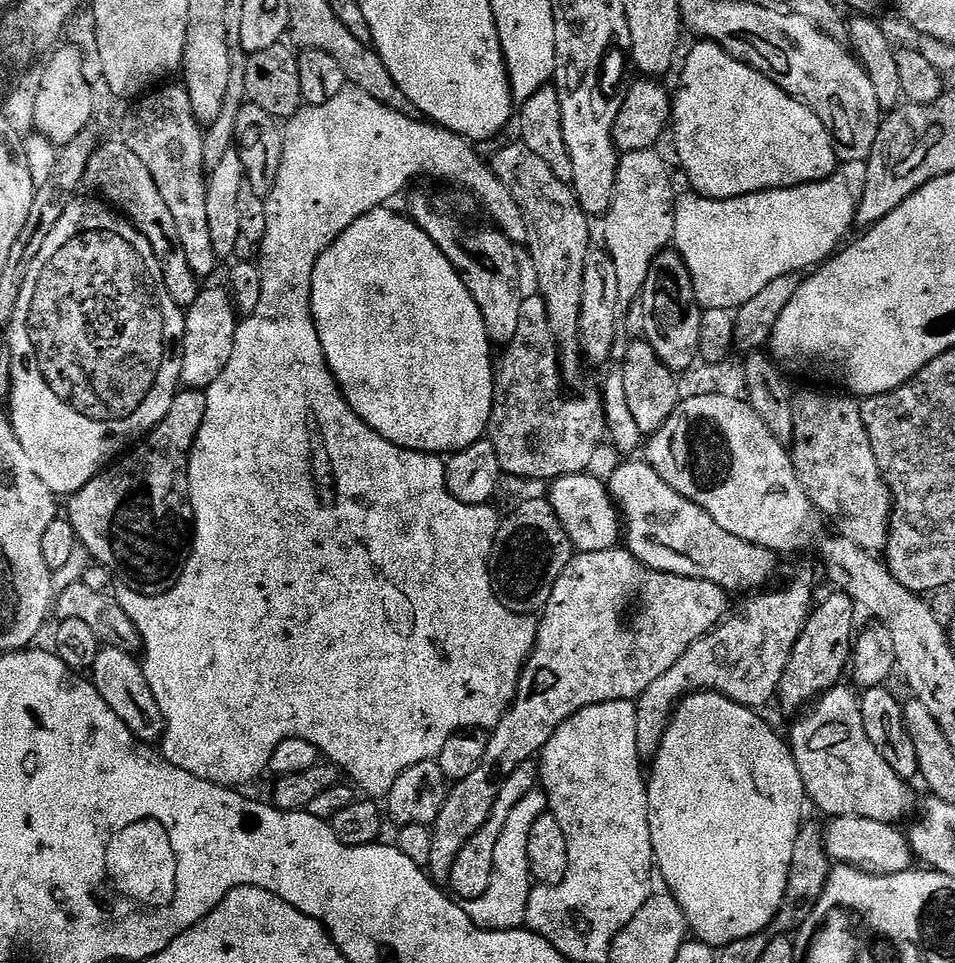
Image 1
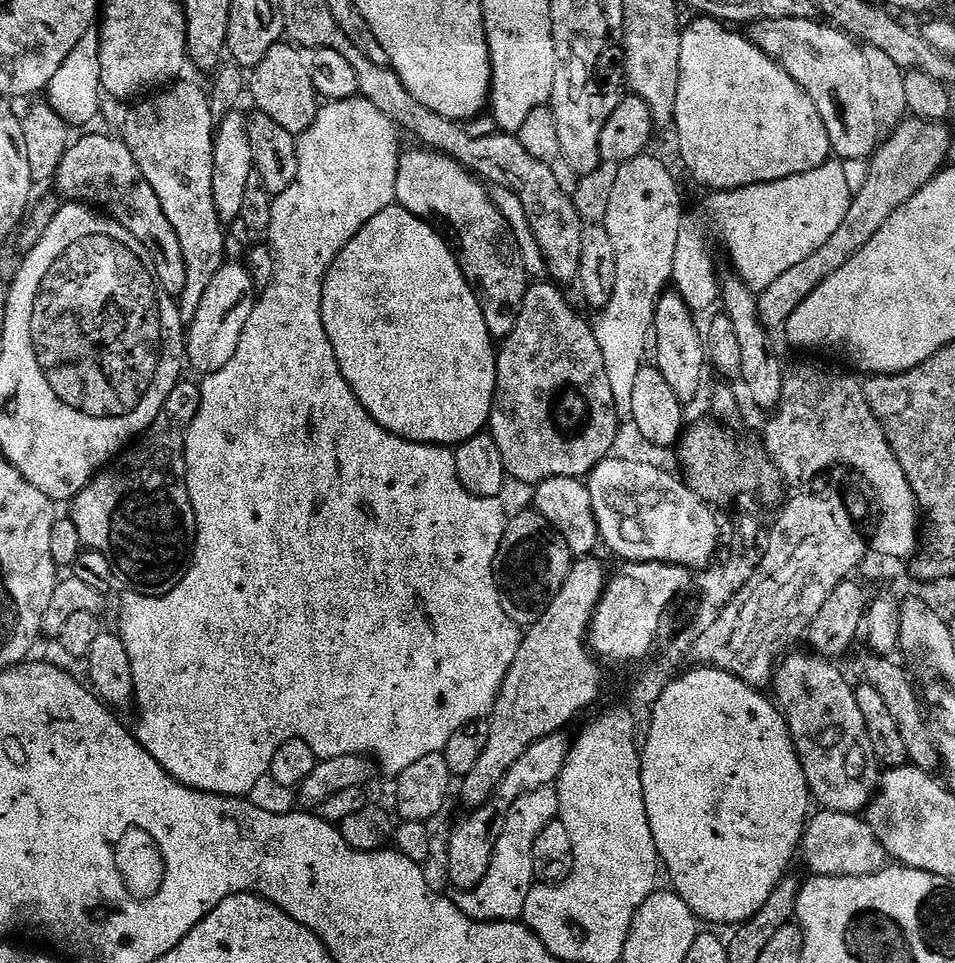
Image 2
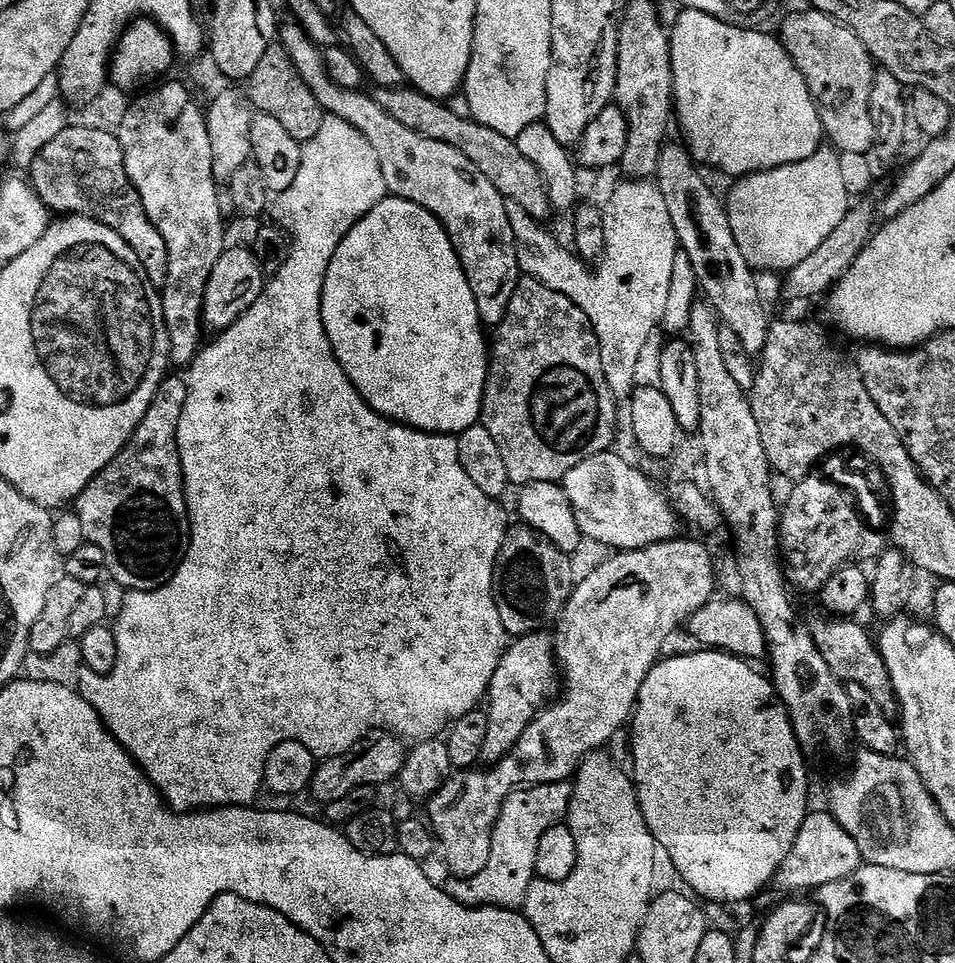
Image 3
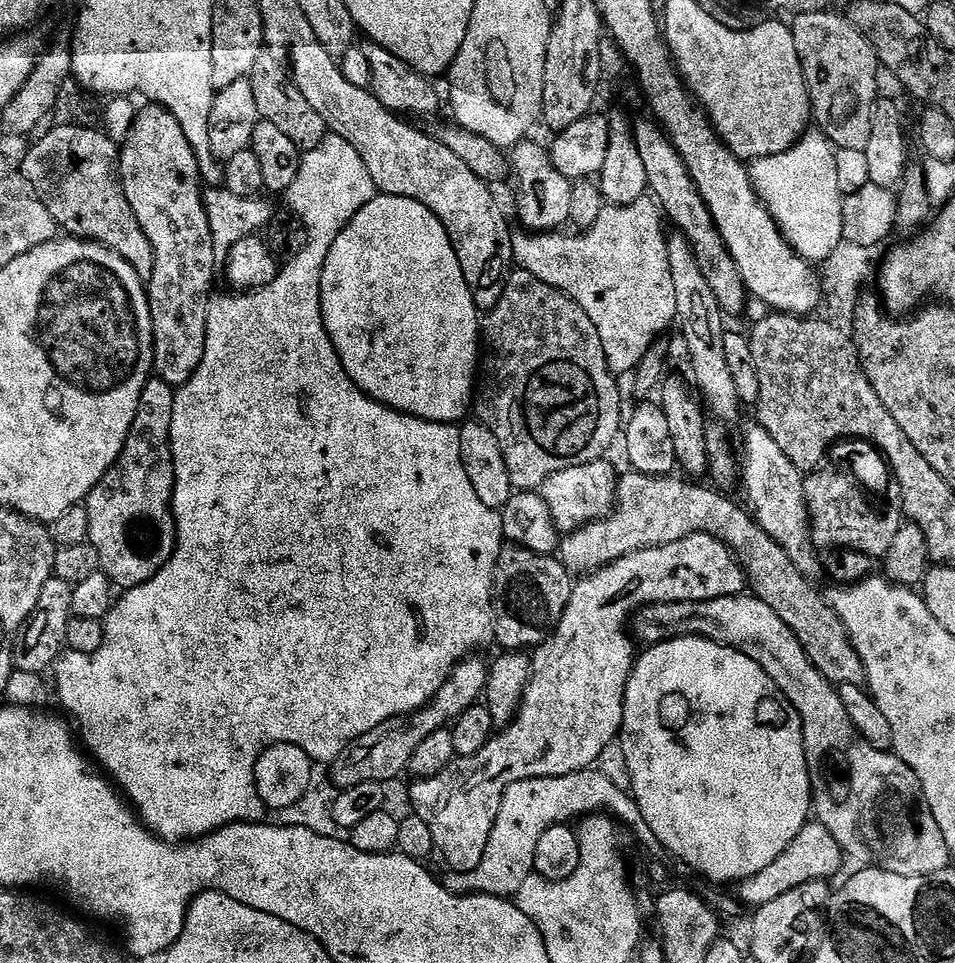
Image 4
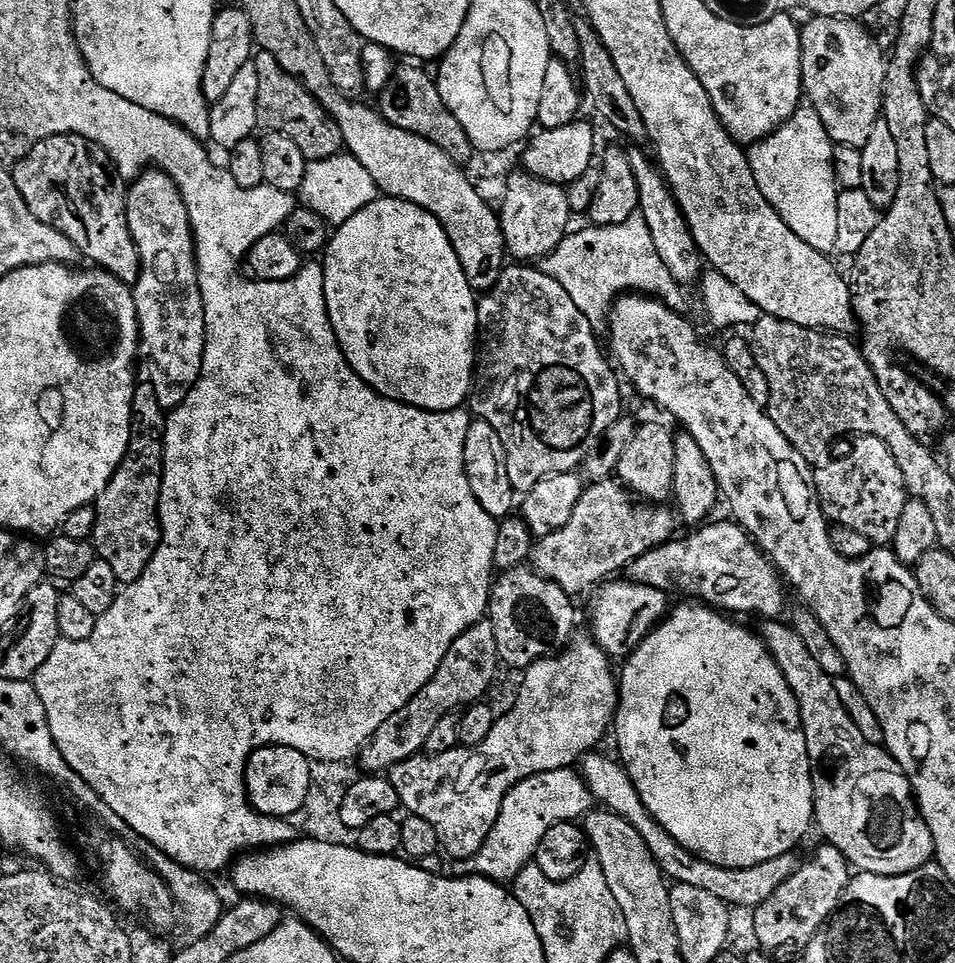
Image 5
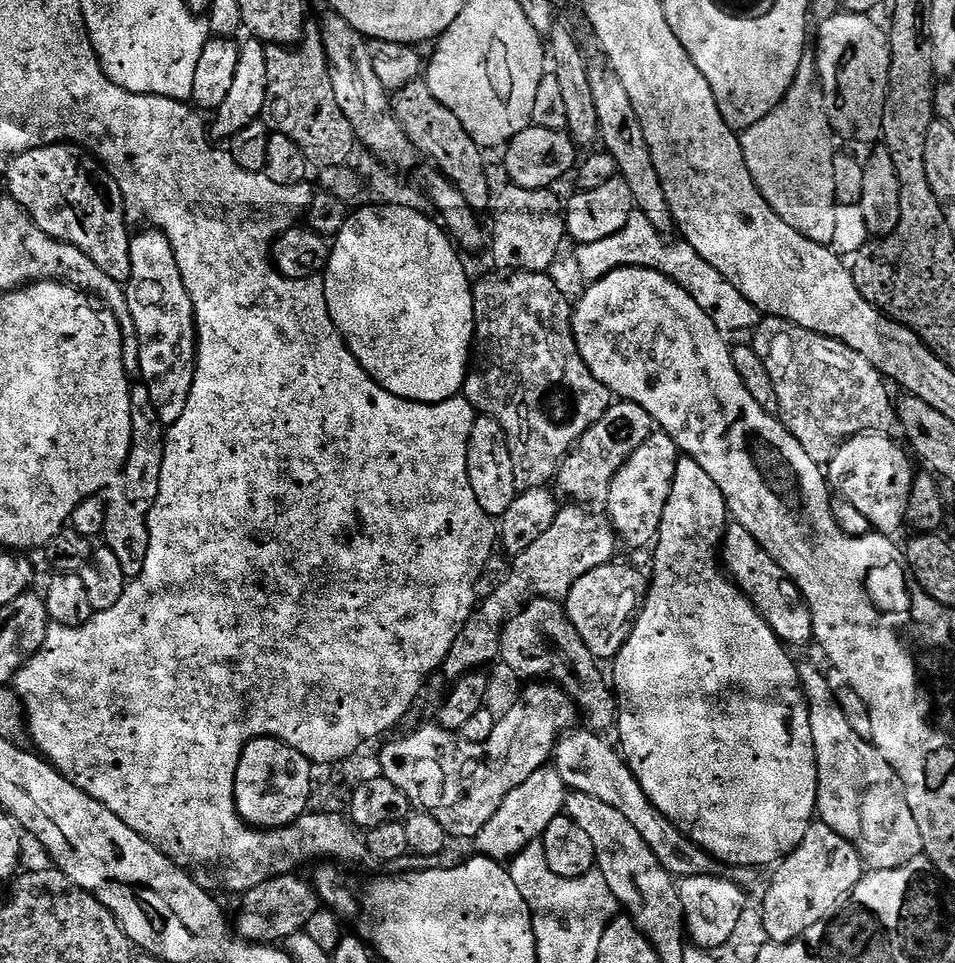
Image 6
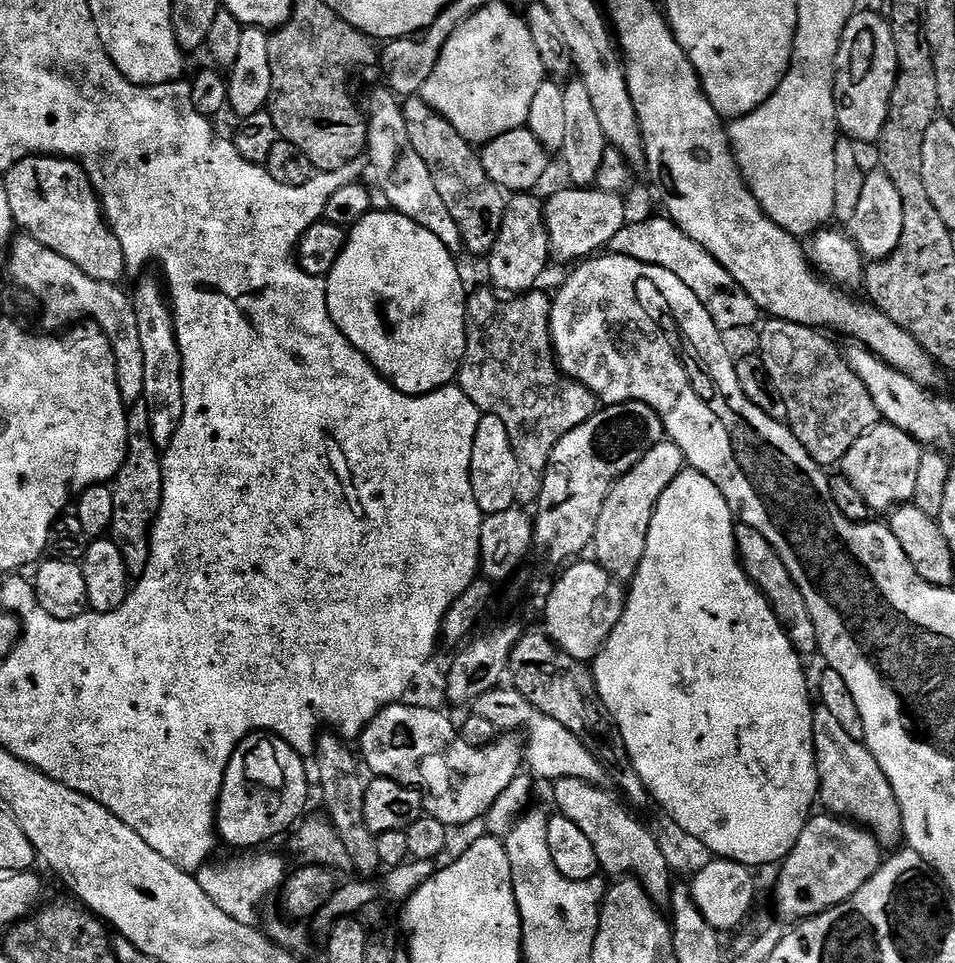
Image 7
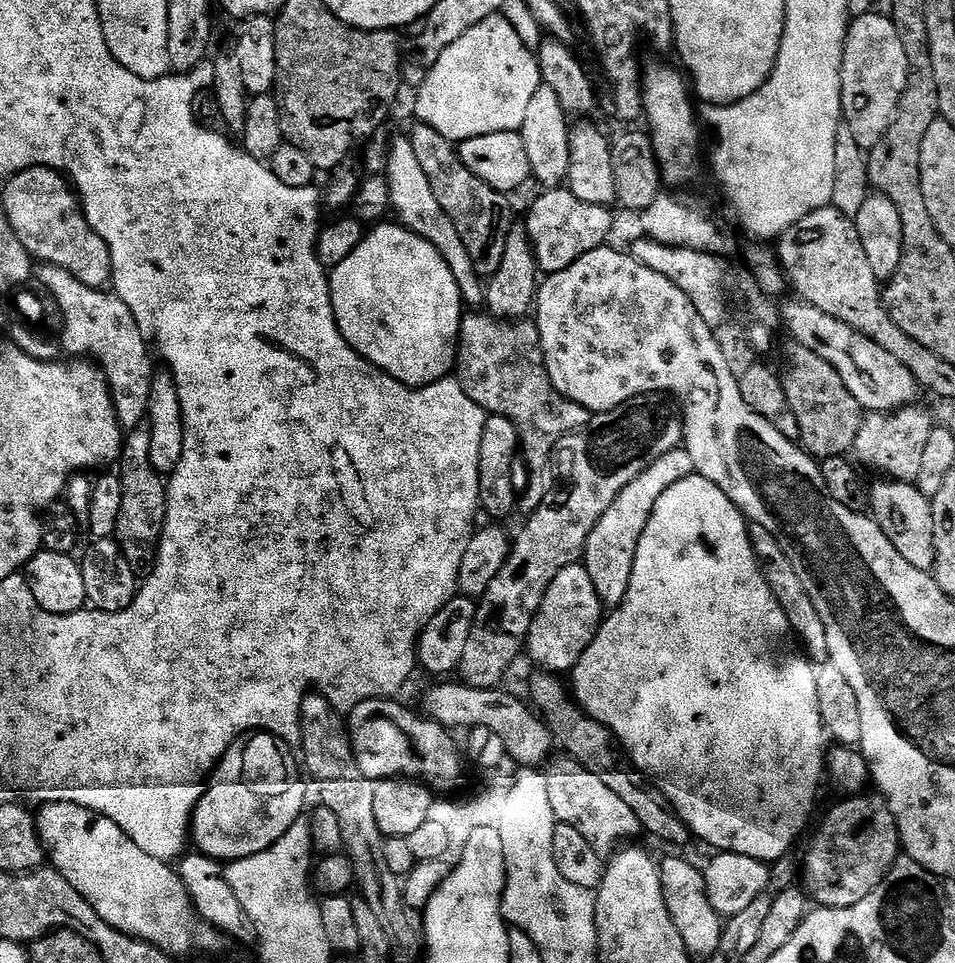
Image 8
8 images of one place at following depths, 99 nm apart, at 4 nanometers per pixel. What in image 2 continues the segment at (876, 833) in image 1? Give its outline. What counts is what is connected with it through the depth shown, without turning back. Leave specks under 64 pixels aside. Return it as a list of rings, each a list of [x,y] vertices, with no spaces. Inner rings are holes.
[[[820,810],[809,819],[802,841],[802,856],[808,863],[808,872],[814,876],[869,876],[886,867],[886,853],[878,842],[874,830],[870,830],[867,819],[851,812]]]

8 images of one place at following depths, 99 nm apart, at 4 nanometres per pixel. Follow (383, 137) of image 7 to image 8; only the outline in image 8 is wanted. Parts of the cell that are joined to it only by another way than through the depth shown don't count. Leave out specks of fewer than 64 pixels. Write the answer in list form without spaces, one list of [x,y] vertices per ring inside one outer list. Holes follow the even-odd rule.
[[[407,135],[392,136],[388,145],[388,166],[386,179],[390,186],[392,208],[397,212],[399,223],[409,228],[414,234],[426,238],[442,258],[446,258],[446,266],[450,266],[450,274],[454,274],[454,282],[458,282],[460,298],[468,306],[480,306],[486,300],[486,284],[474,270],[474,262],[470,262],[470,254],[466,254],[466,245],[458,238],[458,230],[454,230],[454,222],[446,218],[446,210],[438,206],[438,198],[434,198],[434,190],[430,190],[430,182],[426,179],[426,170],[418,163],[414,155],[414,146]]]

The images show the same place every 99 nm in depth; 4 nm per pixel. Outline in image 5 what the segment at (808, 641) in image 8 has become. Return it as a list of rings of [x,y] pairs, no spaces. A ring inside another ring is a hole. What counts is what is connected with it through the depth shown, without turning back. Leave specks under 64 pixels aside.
[[[728,518],[718,521],[717,524],[712,523],[705,523],[703,526],[689,531],[692,533],[685,540],[673,538],[668,543],[642,554],[642,558],[638,558],[630,566],[631,579],[637,584],[654,586],[666,593],[671,593],[672,588],[681,588],[684,592],[693,592],[696,595],[693,597],[704,602],[710,602],[711,607],[723,610],[728,614],[753,612],[754,615],[760,616],[759,618],[764,620],[781,619],[785,615],[783,612],[786,584],[780,573],[776,571],[776,565],[760,551],[759,544],[748,535],[748,531],[741,524]]]

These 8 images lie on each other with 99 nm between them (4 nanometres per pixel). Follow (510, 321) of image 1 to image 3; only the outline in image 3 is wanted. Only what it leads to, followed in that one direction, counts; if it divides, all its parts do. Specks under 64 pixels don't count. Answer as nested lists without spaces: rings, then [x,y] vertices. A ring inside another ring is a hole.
[[[288,22],[285,28],[283,25],[278,32],[278,44],[288,52],[302,82],[310,86],[325,113],[356,127],[374,146],[388,192],[430,210],[430,214],[442,222],[462,262],[470,290],[474,290],[474,302],[478,302],[481,321],[488,326],[500,324],[502,318],[506,318],[510,298],[514,298],[514,290],[522,279],[506,197],[490,178],[486,178],[486,174],[482,174],[482,170],[478,170],[478,166],[474,166],[474,162],[470,162],[470,158],[466,158],[466,154],[454,150],[454,146],[406,130],[406,126],[402,126],[398,118],[390,118],[371,95],[363,96],[363,91],[346,90],[334,83],[324,69],[321,49],[308,39],[300,24]]]

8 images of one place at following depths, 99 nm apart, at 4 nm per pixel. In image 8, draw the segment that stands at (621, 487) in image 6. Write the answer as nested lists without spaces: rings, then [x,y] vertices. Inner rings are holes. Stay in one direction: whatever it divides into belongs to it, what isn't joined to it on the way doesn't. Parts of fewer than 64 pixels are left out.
[[[683,446],[675,448],[670,450],[670,454],[662,454],[658,462],[652,462],[642,474],[638,474],[638,478],[634,478],[634,482],[630,482],[630,486],[626,486],[626,490],[622,490],[622,494],[618,494],[618,498],[614,498],[614,502],[610,502],[610,510],[606,510],[594,526],[582,557],[601,605],[615,606],[626,598],[630,574],[634,574],[638,542],[646,530],[646,522],[650,522],[650,514],[654,514],[654,506],[658,506],[658,498],[662,498],[674,482],[682,482],[682,478],[695,472],[694,458],[690,458]]]

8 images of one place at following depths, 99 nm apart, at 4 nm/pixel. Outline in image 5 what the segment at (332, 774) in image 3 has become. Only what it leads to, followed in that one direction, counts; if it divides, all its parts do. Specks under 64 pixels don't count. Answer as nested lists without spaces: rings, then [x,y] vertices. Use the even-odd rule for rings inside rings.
[[[485,618],[454,638],[434,678],[430,678],[430,682],[426,682],[426,686],[422,686],[422,690],[418,690],[418,694],[414,694],[414,698],[406,702],[402,710],[398,710],[398,714],[390,714],[390,718],[386,718],[384,725],[372,735],[358,757],[363,771],[368,774],[388,774],[394,766],[398,766],[398,762],[406,762],[411,756],[421,755],[426,738],[430,738],[438,722],[459,713],[469,704],[481,703],[496,680],[496,671],[501,671],[501,668],[498,638],[494,638],[491,619]]]

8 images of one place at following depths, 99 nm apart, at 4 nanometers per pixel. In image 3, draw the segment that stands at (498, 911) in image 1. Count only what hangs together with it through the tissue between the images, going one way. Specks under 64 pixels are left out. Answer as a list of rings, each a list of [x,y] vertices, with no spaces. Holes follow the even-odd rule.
[[[533,784],[517,788],[506,798],[502,814],[494,826],[494,838],[490,842],[490,862],[486,870],[473,880],[449,879],[447,891],[457,902],[469,908],[510,908],[523,909],[526,890],[530,890],[533,880],[537,879],[536,859],[542,834],[567,817],[572,801],[572,784]]]

